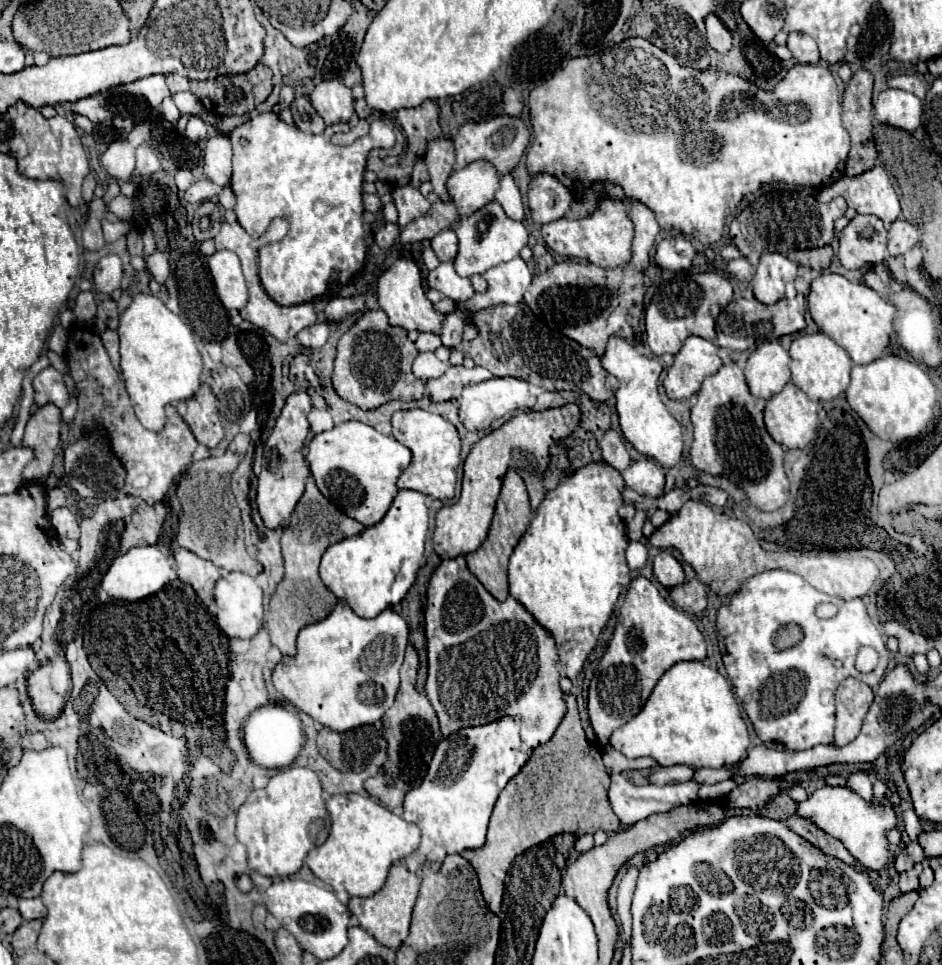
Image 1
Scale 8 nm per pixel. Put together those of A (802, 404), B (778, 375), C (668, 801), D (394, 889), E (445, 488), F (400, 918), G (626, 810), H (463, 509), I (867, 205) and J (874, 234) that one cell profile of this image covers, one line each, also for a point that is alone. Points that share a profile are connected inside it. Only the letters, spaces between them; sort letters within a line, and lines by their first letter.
A
B
C G
D F
E
H
I
J

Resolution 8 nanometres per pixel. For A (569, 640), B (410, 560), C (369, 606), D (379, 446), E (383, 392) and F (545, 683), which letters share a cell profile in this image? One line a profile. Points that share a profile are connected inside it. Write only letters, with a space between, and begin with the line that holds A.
A
B C
D
E
F

